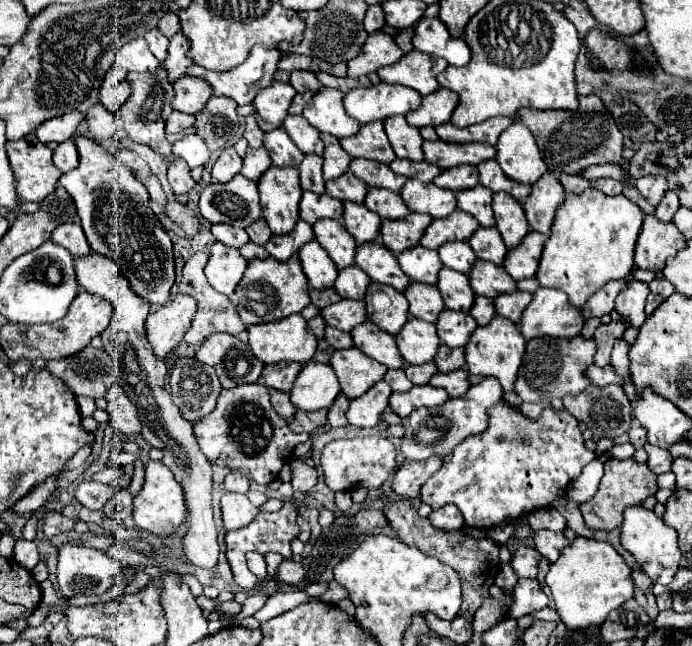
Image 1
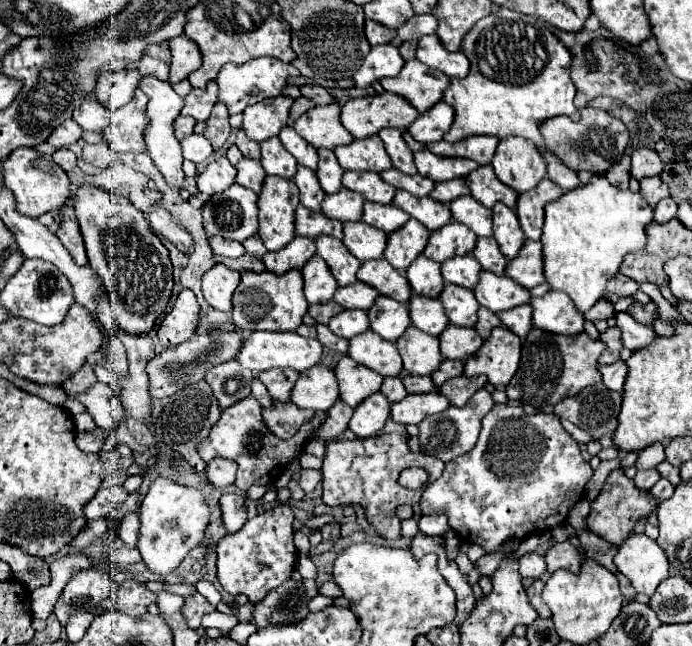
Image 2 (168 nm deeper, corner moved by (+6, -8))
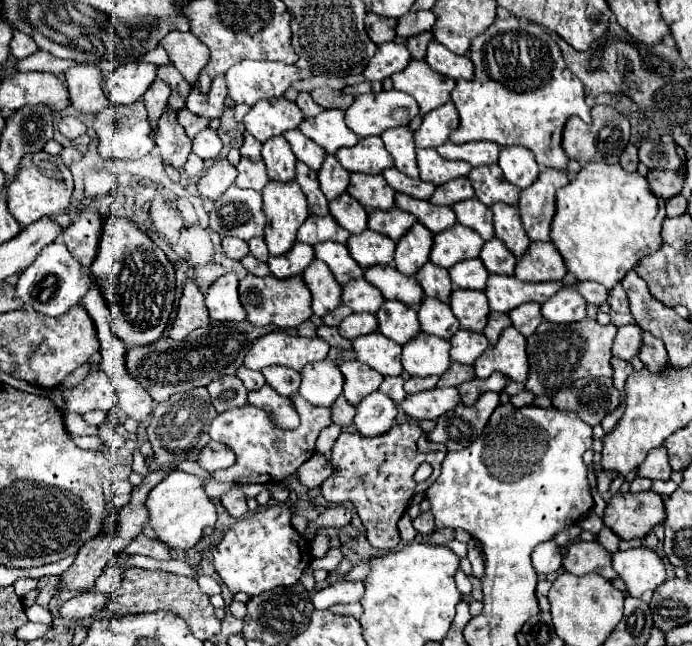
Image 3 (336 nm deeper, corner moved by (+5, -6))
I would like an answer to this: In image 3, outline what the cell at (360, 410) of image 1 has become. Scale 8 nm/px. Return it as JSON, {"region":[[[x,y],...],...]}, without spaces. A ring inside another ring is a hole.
{"region":[[[377,390],[369,394],[363,402],[359,402],[353,422],[359,434],[379,436],[395,424],[395,418],[397,418],[397,406],[389,400],[389,396]]]}

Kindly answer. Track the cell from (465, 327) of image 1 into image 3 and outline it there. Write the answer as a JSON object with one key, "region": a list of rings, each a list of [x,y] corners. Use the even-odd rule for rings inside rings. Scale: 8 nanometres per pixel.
{"region":[[[469,330],[457,332],[451,340],[451,360],[459,364],[473,364],[489,346],[483,334],[475,334]]]}

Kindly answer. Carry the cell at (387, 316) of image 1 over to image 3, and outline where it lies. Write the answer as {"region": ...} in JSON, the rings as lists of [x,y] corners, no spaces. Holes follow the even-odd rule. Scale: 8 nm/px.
{"region":[[[385,300],[383,308],[377,312],[377,320],[379,332],[401,346],[421,332],[417,310],[413,306],[401,304],[399,300]]]}

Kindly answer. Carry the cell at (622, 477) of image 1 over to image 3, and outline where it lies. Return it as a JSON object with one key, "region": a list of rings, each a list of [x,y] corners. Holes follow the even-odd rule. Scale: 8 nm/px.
{"region":[[[653,492],[615,494],[607,504],[603,522],[621,538],[645,538],[657,524],[665,520],[663,498]]]}

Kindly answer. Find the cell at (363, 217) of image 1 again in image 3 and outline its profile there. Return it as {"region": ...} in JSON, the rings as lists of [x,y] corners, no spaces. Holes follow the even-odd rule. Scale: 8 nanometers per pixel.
{"region":[[[365,230],[361,234],[353,234],[347,240],[349,254],[353,260],[363,268],[371,268],[377,264],[391,264],[393,262],[393,252],[395,252],[395,242],[389,236],[383,236],[373,230]]]}

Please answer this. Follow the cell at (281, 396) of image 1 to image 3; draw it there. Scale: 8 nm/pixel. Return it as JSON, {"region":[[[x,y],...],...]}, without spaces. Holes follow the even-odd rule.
{"region":[[[241,366],[237,370],[237,378],[245,384],[247,390],[259,390],[263,384],[265,384],[265,376],[261,372],[255,372],[255,370],[249,370],[245,366]]]}

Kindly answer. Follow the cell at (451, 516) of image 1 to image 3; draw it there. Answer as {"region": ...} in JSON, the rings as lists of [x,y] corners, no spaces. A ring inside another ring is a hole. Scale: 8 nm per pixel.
{"region":[[[421,512],[421,514],[413,520],[413,526],[415,526],[415,530],[417,530],[419,534],[423,534],[423,536],[431,534],[431,532],[435,530],[435,522],[433,522],[431,512]]]}

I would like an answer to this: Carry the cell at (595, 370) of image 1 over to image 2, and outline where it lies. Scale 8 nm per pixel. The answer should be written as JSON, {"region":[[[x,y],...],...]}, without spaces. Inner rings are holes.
{"region":[[[620,360],[620,362],[614,362],[610,366],[600,366],[598,370],[602,374],[602,382],[608,390],[616,390],[616,392],[622,392],[622,386],[624,386],[624,378],[626,378],[626,364]]]}

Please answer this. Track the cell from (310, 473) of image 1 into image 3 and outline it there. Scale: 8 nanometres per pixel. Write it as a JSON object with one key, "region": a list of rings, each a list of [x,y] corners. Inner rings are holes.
{"region":[[[313,454],[305,464],[299,466],[297,478],[303,486],[307,488],[317,488],[321,486],[323,480],[327,480],[333,474],[333,466],[323,454]]]}

